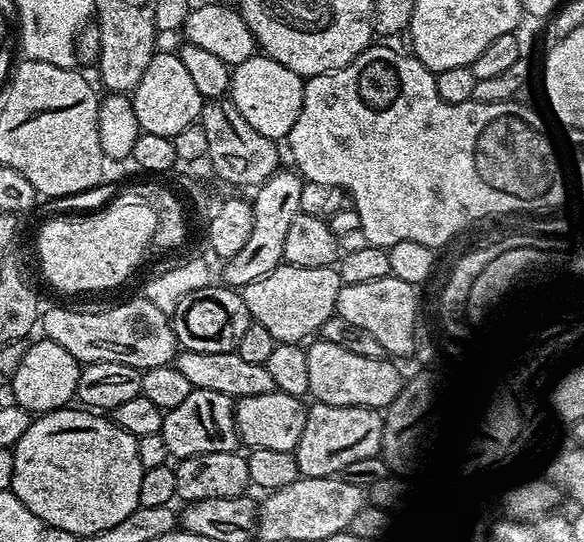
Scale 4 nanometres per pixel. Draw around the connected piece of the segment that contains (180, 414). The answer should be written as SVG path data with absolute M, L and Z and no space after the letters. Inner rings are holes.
M191 388L190 393L184 395L174 407L163 412L160 436L167 454L171 458L181 459L212 451L235 452L239 439L228 412L231 405L231 398L216 391Z

